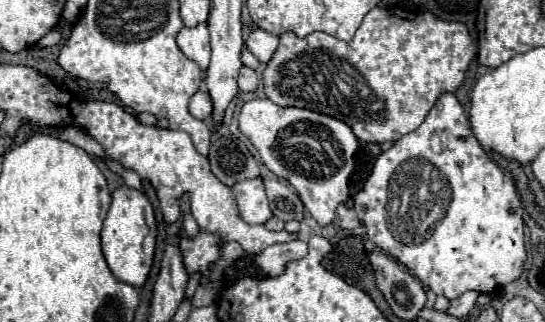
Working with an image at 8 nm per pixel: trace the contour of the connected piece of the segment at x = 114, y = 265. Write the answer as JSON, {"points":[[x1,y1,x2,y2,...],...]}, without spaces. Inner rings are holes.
{"points":[[120,186,118,190,114,190,112,206,108,210,108,216,102,228,102,252,112,274,120,282,126,282,134,288,140,288,146,282,154,260,156,234,158,234,158,228,156,228,154,208,150,200,144,196,144,192,134,190,130,186]]}

